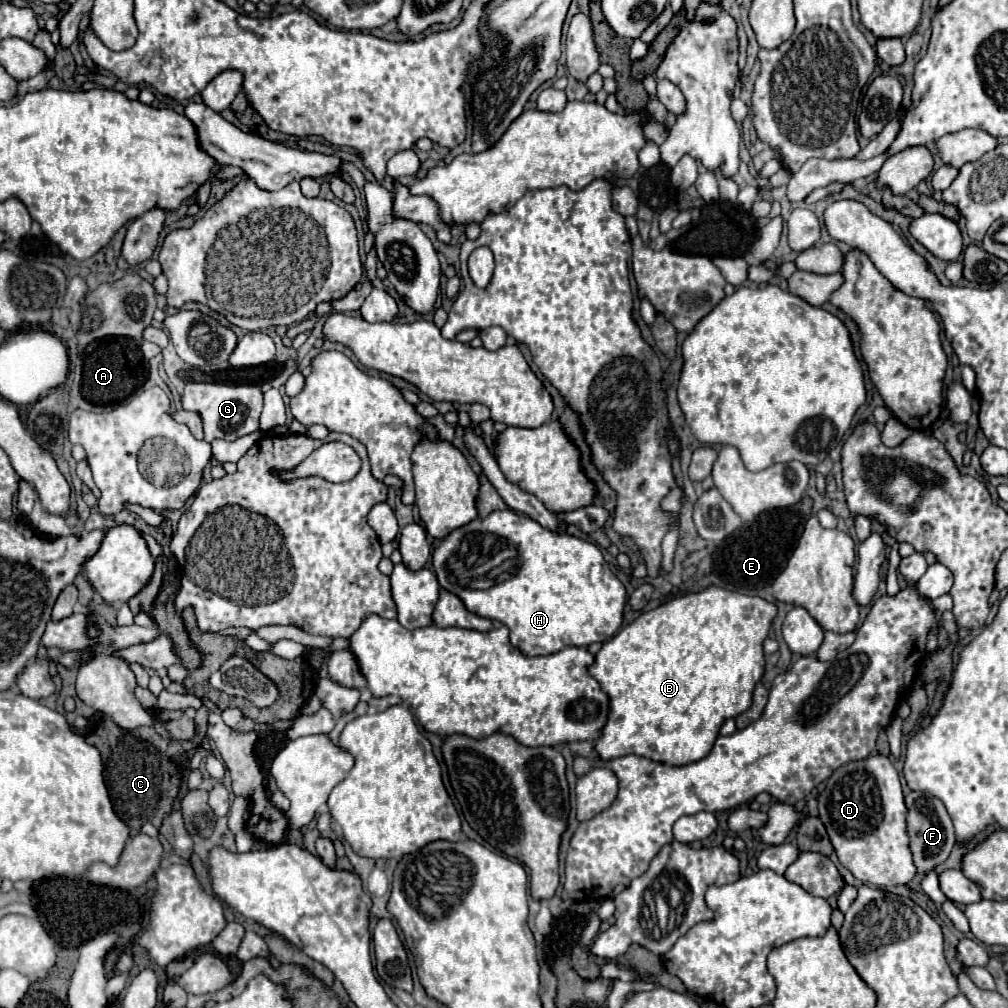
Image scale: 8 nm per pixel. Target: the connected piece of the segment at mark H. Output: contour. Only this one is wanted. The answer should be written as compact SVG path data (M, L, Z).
M503 510L503 512L491 512L485 520L481 518L475 518L471 520L469 524L465 526L459 526L455 528L449 536L445 536L439 546L435 548L433 552L433 570L435 570L435 576L439 580L439 586L455 596L461 598L461 602L465 604L465 608L477 616L483 616L483 618L489 618L489 620L499 620L503 622L509 630L511 630L511 642L513 646L517 646L519 650L523 650L525 654L529 656L539 656L539 654L553 654L553 652L559 652L567 646L589 646L593 642L603 642L607 638L611 638L621 622L623 622L623 608L625 608L625 600L627 600L627 594L625 594L625 586L615 578L615 574L609 570L607 562L603 560L603 554L599 552L597 546L585 542L585 540L579 540L575 536L569 536L569 534L555 534L555 532L549 532L545 528L541 528L537 522L533 522L529 516L525 514L517 514L517 512L511 512L511 510Z

